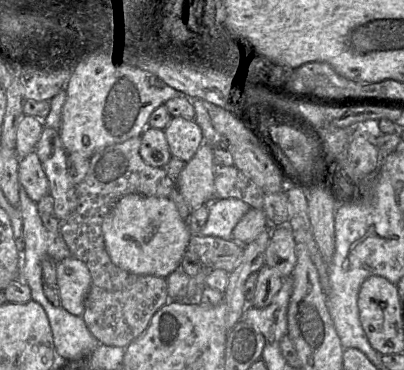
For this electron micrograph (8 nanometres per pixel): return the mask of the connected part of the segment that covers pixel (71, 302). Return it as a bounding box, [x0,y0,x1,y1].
[57,257,92,315]

